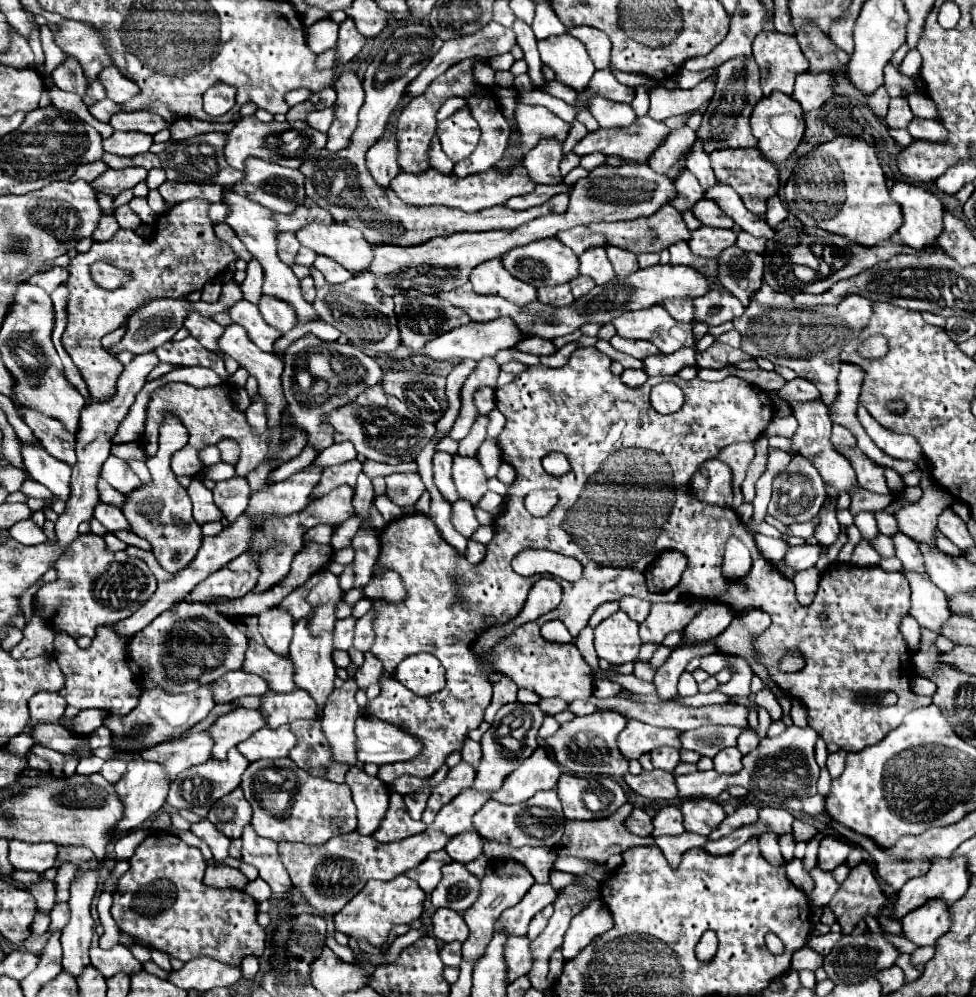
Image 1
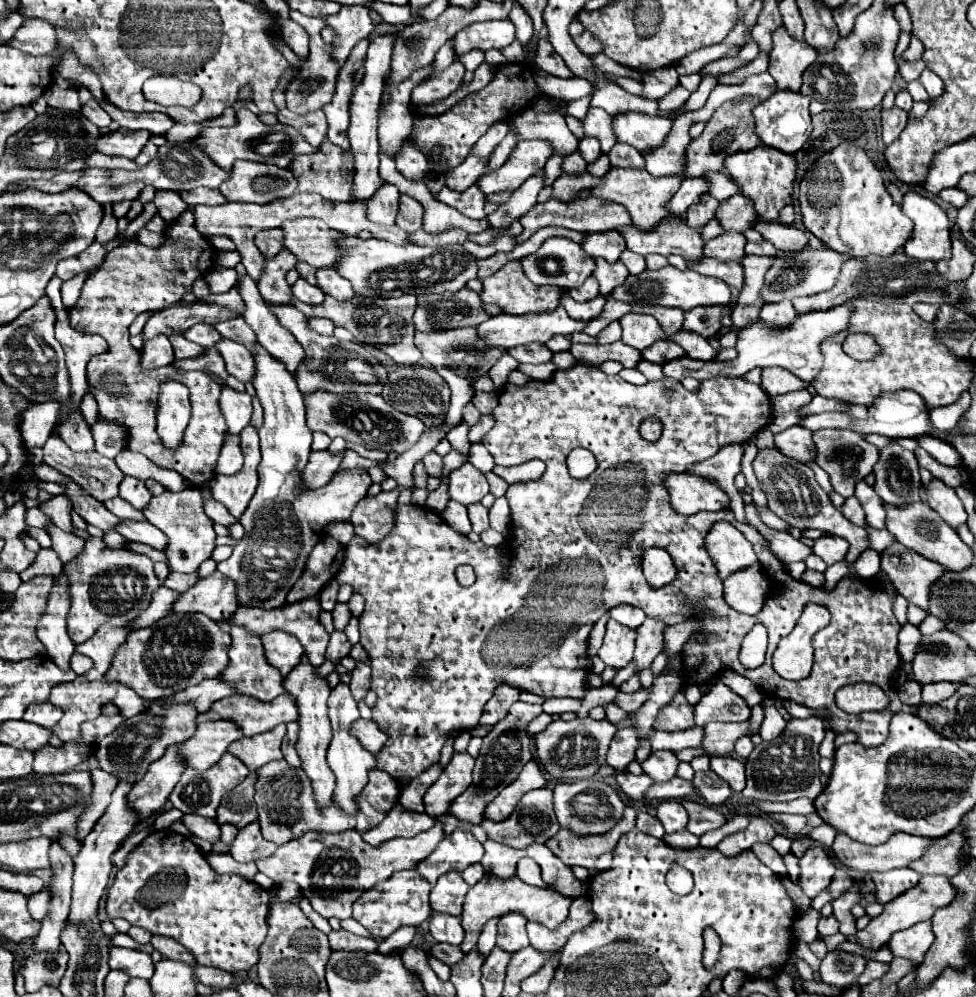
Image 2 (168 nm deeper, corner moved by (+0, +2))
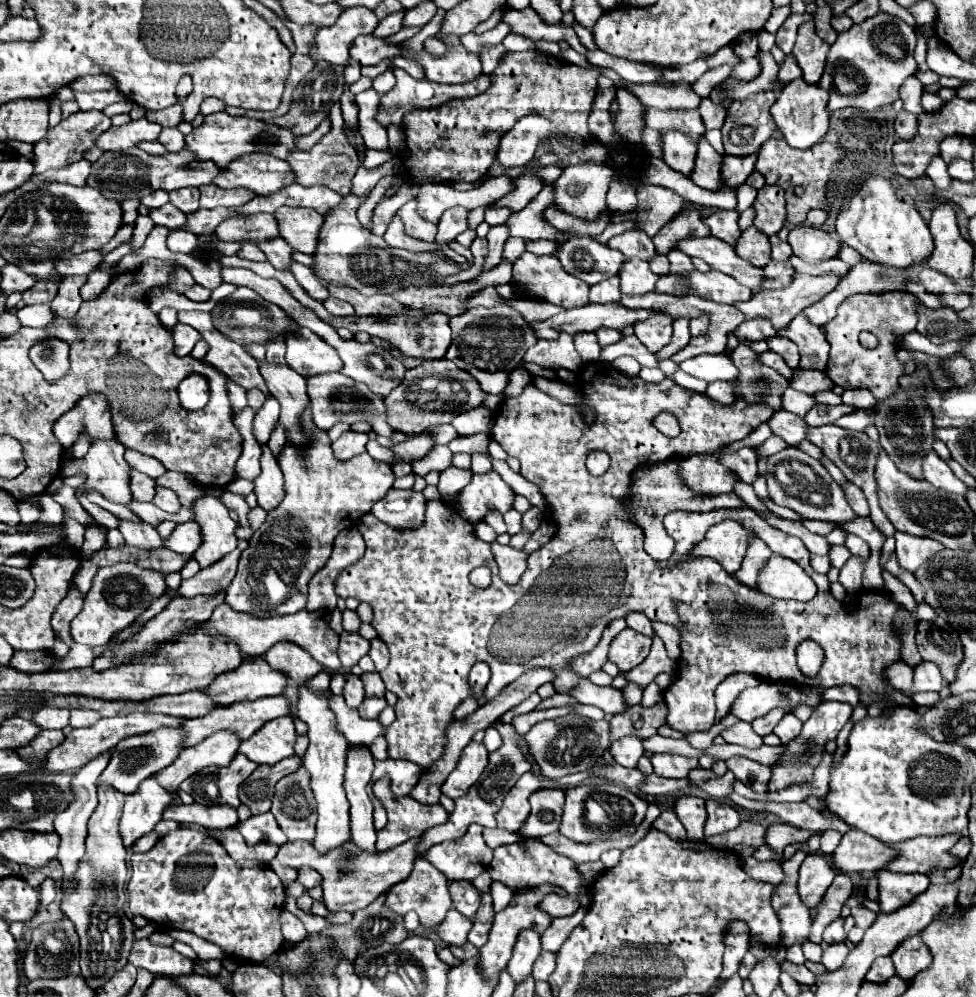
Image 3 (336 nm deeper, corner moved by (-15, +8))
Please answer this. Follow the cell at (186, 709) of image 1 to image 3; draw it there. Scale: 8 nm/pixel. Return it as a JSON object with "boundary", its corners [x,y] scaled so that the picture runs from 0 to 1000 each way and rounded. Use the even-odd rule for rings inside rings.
{"boundary":[[[172,729],[172,731],[160,731],[145,737],[133,737],[127,739],[115,753],[113,765],[109,773],[102,777],[102,785],[111,785],[113,789],[119,789],[125,795],[137,795],[141,787],[152,781],[154,777],[162,775],[170,767],[174,767],[182,755],[186,753],[191,743],[191,733],[186,729]]]}

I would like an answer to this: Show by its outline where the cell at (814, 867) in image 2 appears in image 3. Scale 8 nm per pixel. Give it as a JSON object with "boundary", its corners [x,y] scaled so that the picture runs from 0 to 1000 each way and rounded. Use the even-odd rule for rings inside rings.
{"boundary":[[[830,856],[824,866],[820,868],[820,882],[818,882],[818,896],[826,910],[834,912],[836,906],[844,900],[846,892],[852,888],[855,880],[859,878],[852,862],[844,856]]]}

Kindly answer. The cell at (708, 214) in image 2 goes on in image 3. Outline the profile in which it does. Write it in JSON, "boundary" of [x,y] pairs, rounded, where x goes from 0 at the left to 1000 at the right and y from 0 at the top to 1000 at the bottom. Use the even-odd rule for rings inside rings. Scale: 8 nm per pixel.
{"boundary":[[[730,208],[730,216],[721,218],[721,224],[727,228],[730,236],[752,246],[752,242],[758,236],[756,228],[756,212],[746,212],[746,210],[736,210]]]}

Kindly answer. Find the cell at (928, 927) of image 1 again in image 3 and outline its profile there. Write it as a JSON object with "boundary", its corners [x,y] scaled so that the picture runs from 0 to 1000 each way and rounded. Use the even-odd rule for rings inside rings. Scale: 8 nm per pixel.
{"boundary":[[[945,934],[926,942],[916,952],[914,964],[918,970],[918,978],[922,978],[928,984],[932,984],[939,976],[947,974],[947,970],[951,970],[955,966],[955,956],[949,950],[949,946],[945,944]]]}

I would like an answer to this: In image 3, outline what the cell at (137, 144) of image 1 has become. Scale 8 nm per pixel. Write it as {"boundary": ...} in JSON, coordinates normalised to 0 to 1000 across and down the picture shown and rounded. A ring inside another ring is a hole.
{"boundary":[[[145,117],[125,127],[113,127],[98,139],[98,147],[105,151],[129,151],[145,141],[160,141],[164,131],[166,127],[162,123],[154,123]]]}

